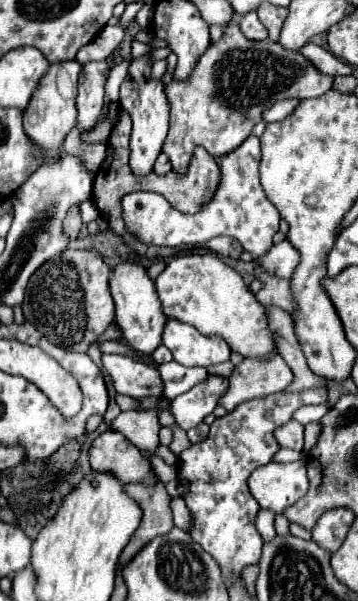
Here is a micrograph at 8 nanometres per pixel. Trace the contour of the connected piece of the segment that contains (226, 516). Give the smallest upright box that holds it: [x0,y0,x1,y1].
[180,389,326,585]

